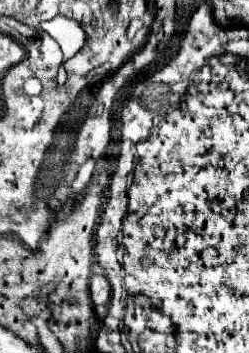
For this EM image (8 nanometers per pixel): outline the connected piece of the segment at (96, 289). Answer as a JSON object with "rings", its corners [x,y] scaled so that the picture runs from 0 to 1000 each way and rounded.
{"rings":[[[414,779],[365,785],[365,847],[382,870],[430,870],[438,858],[438,796]]]}

